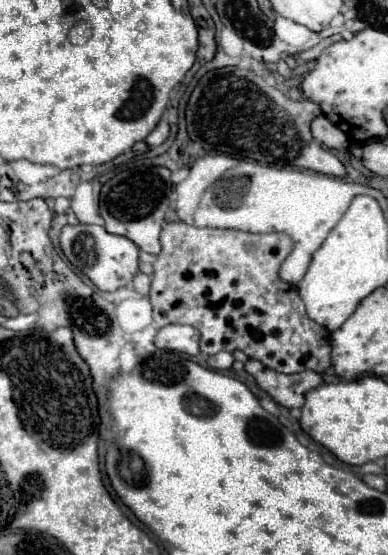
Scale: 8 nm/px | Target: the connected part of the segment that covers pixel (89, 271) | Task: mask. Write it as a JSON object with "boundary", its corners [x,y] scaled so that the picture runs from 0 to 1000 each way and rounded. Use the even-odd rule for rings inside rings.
{"boundary":[[[165,407],[155,418],[155,447],[165,461],[263,526],[294,526],[314,515],[330,515],[356,494],[356,443],[320,425],[278,422],[268,407]]]}

